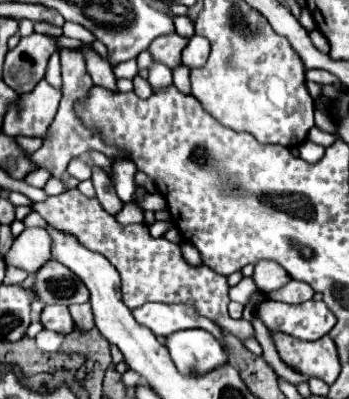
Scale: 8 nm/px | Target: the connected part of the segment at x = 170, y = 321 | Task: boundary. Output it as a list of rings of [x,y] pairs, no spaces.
[[[146,303],[134,309],[132,313],[134,313],[134,319],[140,325],[146,325],[156,337],[158,335],[168,337],[170,333],[182,331],[182,329],[204,329],[208,333],[214,333],[214,337],[220,339],[220,329],[210,319],[198,315],[194,307],[184,303],[178,303],[178,305]]]

